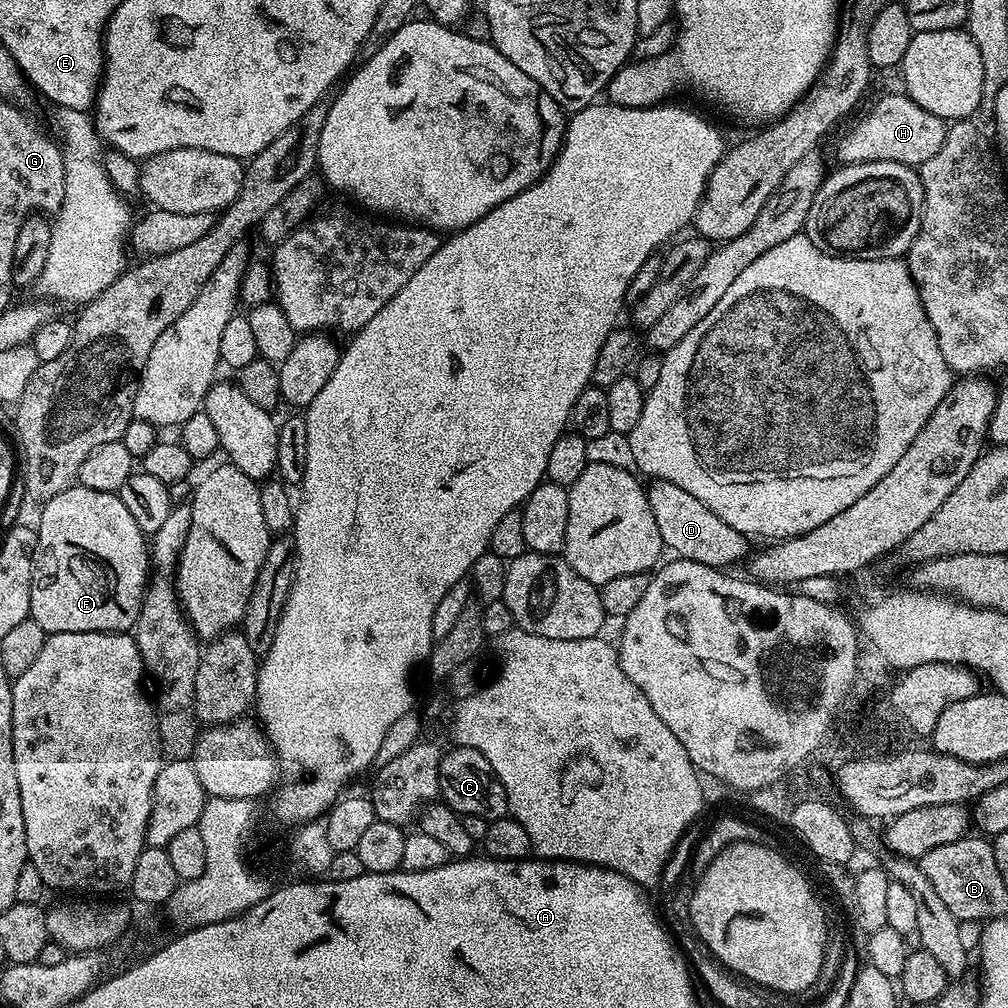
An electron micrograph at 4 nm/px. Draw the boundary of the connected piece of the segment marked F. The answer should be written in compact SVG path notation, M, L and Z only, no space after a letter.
M73 486L58 494L54 498L43 501L38 523L38 552L44 555L44 564L37 563L32 574L32 589L30 590L30 618L42 626L46 634L53 632L128 632L135 629L139 618L139 610L143 605L144 591L150 579L149 545L146 543L146 534L134 522L130 510L126 510L126 502L115 492L90 490Z

